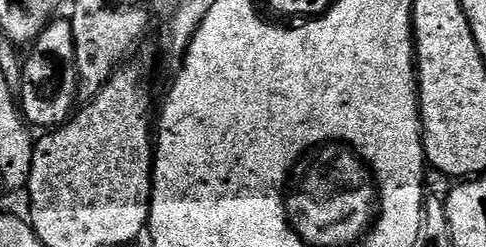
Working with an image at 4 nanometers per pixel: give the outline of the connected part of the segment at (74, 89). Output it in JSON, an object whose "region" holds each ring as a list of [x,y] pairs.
{"region":[[[55,17],[48,23],[47,27],[44,29],[40,35],[34,39],[34,42],[30,44],[29,50],[31,52],[26,53],[25,58],[22,60],[23,67],[23,88],[21,94],[18,96],[17,102],[22,110],[22,116],[32,128],[43,127],[39,129],[54,129],[57,127],[62,127],[68,119],[72,118],[73,112],[77,107],[77,100],[79,99],[79,78],[77,77],[77,53],[75,52],[75,42],[73,41],[73,33],[71,32],[71,21],[70,18]]]}

